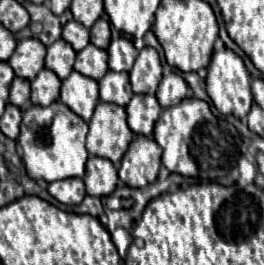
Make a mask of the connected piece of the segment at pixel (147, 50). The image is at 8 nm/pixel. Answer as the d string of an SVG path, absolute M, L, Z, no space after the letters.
M143 47L139 51L139 57L135 59L135 65L129 73L133 93L145 93L155 95L157 85L163 76L163 68L159 53L153 47Z

